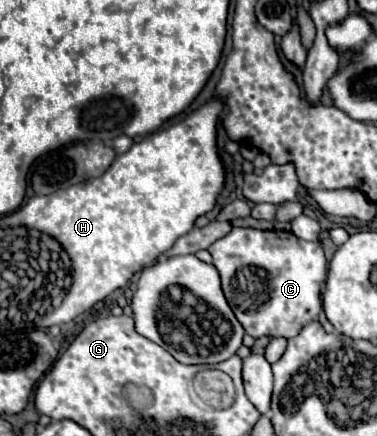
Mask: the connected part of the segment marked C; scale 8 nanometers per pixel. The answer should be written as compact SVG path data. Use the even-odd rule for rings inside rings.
M233 227L229 235L215 241L207 251L221 275L223 293L233 313L251 337L259 339L263 335L271 335L291 339L301 331L301 327L305 327L305 323L317 321L323 311L321 287L327 277L327 259L319 243L297 239L291 231ZM241 299L263 301L253 309L241 309Z

